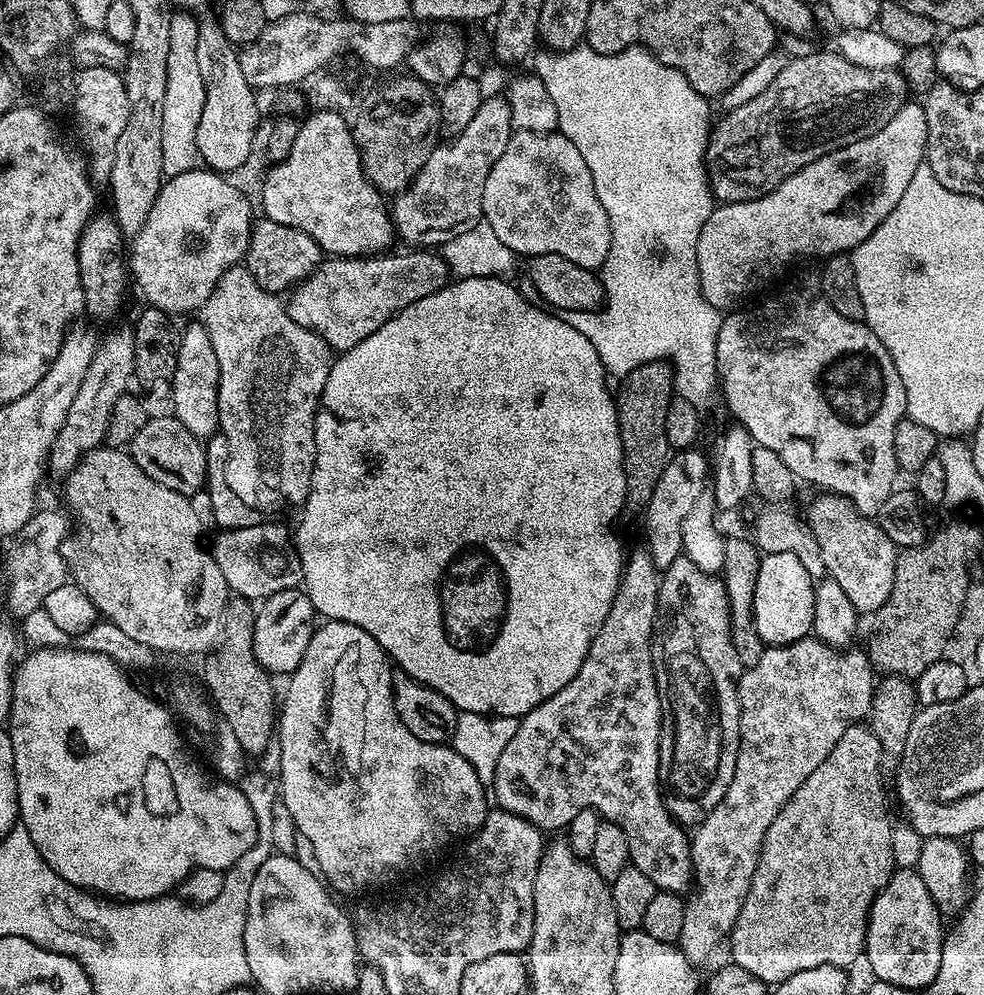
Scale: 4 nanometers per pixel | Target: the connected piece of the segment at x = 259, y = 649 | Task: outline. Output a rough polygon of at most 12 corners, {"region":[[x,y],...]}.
{"region":[[300,588],[256,608],[252,650],[265,672],[290,674],[318,613]]}

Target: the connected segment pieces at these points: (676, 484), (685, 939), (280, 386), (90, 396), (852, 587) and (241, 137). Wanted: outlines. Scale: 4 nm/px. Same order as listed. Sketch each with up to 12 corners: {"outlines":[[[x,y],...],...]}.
{"outlines":[[[693,446],[669,459],[644,519],[654,566],[683,553],[682,522],[710,484]],[[809,634],[740,674],[740,749],[691,833],[702,966],[770,822],[872,709],[867,651]],[[242,264],[202,309],[225,482],[303,505],[334,353]],[[131,327],[108,332],[48,450],[67,474],[105,443],[135,370]],[[845,496],[806,519],[825,573],[856,607],[890,598],[898,547]],[[215,20],[195,46],[206,99],[201,161],[246,162],[262,118],[237,47]]]}

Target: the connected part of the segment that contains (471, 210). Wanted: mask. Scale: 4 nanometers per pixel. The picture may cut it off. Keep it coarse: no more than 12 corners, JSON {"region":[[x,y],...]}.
{"region":[[485,98],[390,204],[395,235],[436,250],[484,214],[513,131]]}

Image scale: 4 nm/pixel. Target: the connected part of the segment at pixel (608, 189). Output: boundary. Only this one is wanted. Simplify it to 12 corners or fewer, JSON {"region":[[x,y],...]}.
{"region":[[537,51],[610,218],[605,373],[704,414],[709,101],[652,53]]}

